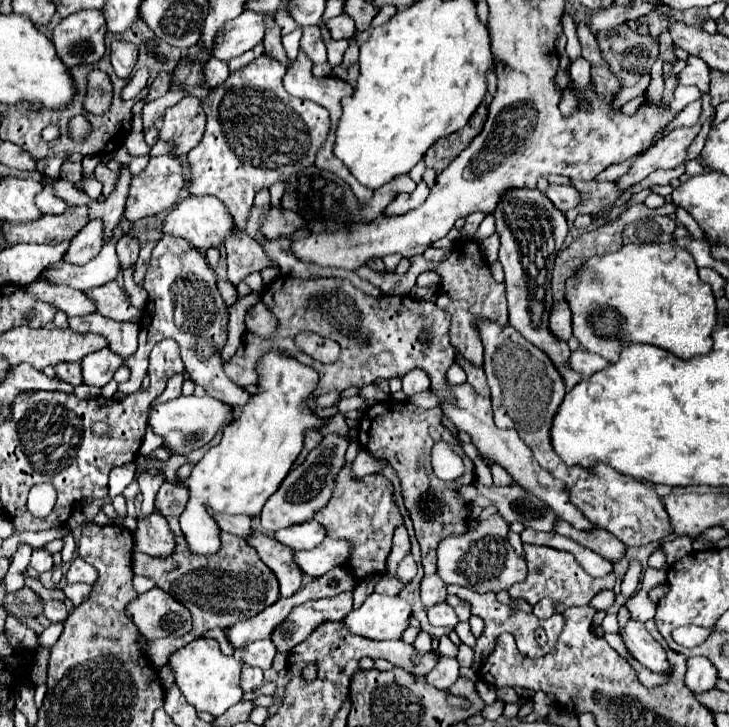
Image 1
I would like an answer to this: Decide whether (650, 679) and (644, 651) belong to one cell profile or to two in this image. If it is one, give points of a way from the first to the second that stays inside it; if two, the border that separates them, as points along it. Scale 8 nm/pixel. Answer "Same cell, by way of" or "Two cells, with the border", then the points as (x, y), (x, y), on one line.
Two cells, with the border (630, 656), (631, 659), (638, 660), (640, 664), (643, 664), (650, 670), (656, 673), (667, 675)

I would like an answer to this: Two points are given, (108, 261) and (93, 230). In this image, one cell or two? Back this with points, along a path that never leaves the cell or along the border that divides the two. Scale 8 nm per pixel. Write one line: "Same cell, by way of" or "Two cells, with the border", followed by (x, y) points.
Two cells, with the border (64, 259), (67, 263), (83, 266), (84, 264), (90, 262), (92, 258), (95, 258), (100, 253), (100, 250), (103, 248), (103, 245)

